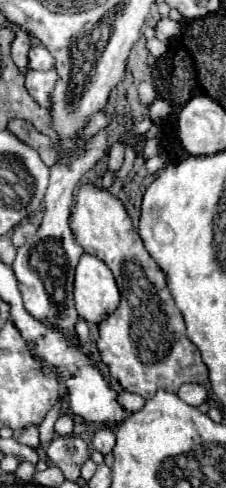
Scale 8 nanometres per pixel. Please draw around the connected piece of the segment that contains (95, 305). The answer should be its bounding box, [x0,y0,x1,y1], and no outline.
[74,253,118,323]

